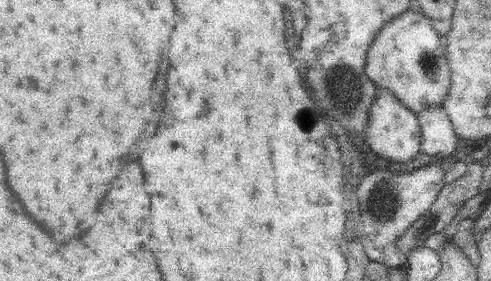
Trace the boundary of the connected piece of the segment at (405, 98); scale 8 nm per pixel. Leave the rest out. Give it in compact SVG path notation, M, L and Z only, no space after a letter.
M415 8L407 10L405 14L389 20L375 36L371 48L367 50L367 78L371 78L377 86L387 88L413 114L421 114L429 106L441 106L449 94L451 72L439 38L439 32L431 26L423 12Z

